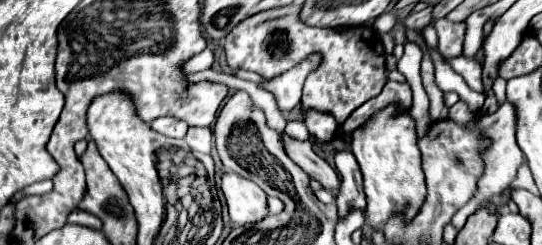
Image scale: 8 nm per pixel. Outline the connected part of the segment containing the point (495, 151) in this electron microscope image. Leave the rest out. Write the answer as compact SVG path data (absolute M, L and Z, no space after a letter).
M507 101L507 103L503 103L493 115L481 115L481 119L479 119L479 127L481 127L481 131L485 133L485 135L489 135L491 139L493 139L493 145L491 145L491 149L489 151L485 151L485 155L483 155L483 159L485 159L485 173L483 173L483 177L479 179L479 189L477 189L477 195L465 205L465 207L461 207L455 215L453 215L453 227L455 229L463 229L463 225L465 225L465 221L467 221L467 217L471 215L471 213L475 213L477 209L481 209L487 201L493 201L495 199L495 195L501 195L507 187L511 187L511 183L515 181L515 177L517 177L517 169L525 163L525 159L523 159L523 153L521 153L521 149L519 149L519 145L517 145L517 141L515 141L515 107Z

